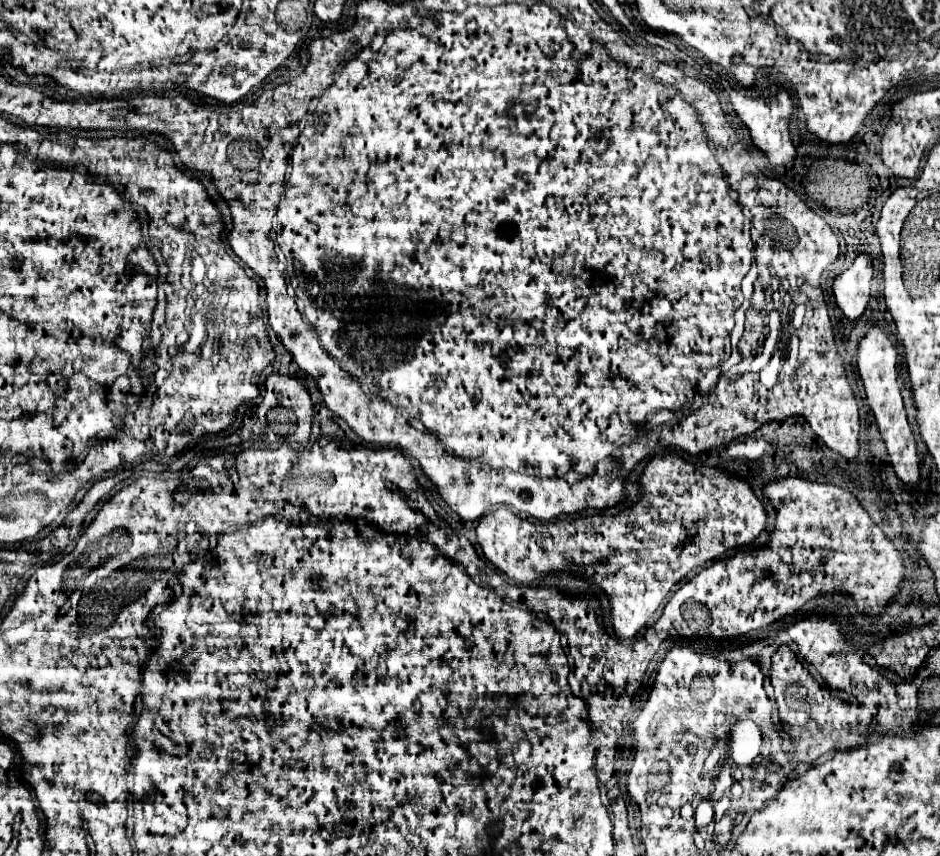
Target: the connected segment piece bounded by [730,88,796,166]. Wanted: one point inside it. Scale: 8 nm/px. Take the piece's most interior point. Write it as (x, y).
(768, 123)

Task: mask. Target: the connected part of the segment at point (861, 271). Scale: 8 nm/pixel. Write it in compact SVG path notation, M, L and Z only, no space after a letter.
M860 254L854 264L836 278L834 298L848 320L860 320L872 298L872 258Z

